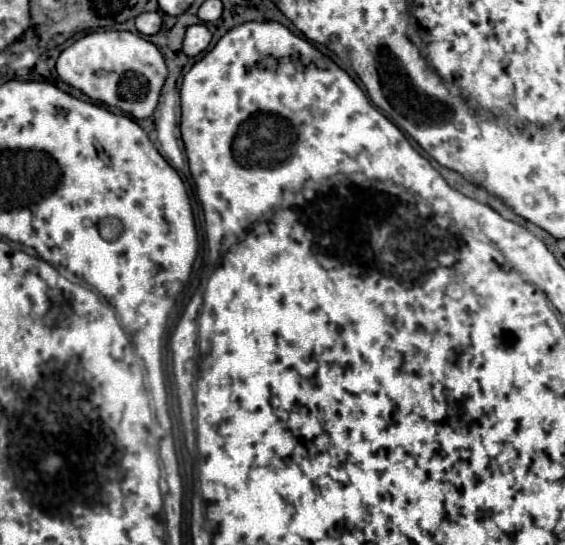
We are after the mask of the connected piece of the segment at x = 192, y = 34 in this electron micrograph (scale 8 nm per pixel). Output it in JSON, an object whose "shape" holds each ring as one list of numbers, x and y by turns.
{"shape":[[195,24,187,28,185,40,183,40,183,52,187,56,197,56,199,52,203,52,211,42,211,32,207,30,205,24]]}

